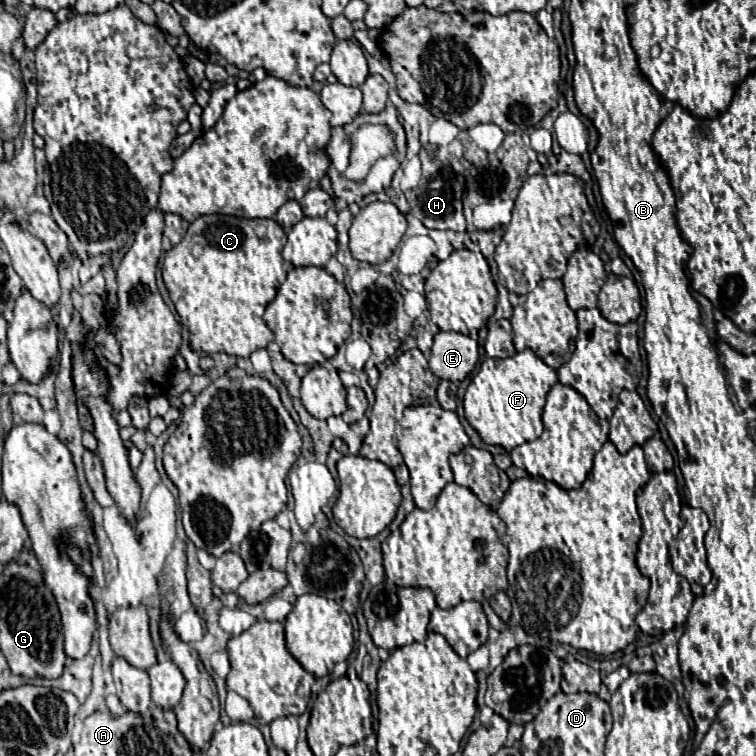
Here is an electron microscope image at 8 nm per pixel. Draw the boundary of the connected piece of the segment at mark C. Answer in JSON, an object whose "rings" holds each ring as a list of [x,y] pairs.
{"rings":[[[203,215],[195,219],[179,245],[167,251],[163,261],[163,281],[183,323],[191,331],[191,349],[205,353],[227,353],[249,357],[253,351],[273,341],[273,331],[263,321],[265,307],[275,299],[279,285],[285,281],[291,263],[281,257],[287,235],[275,219],[241,219],[231,215]]]}

